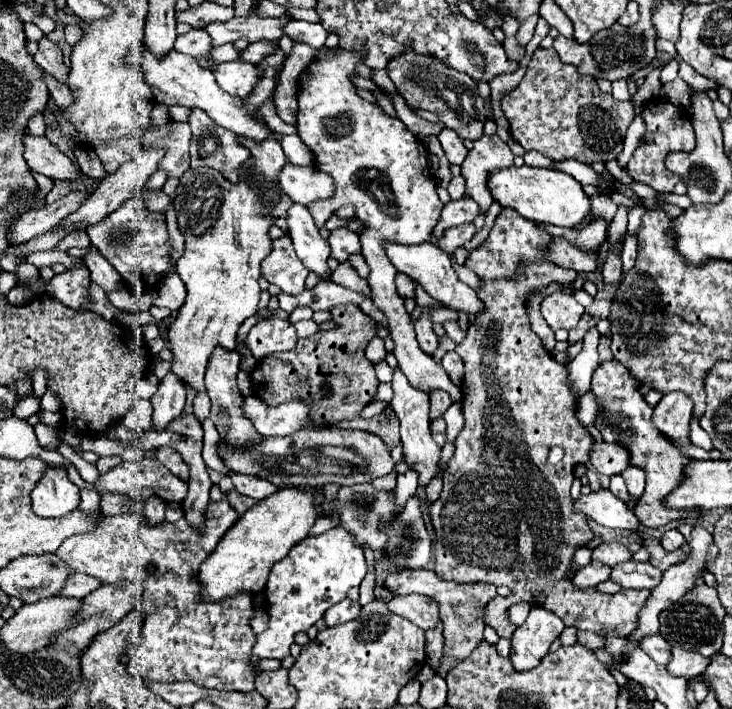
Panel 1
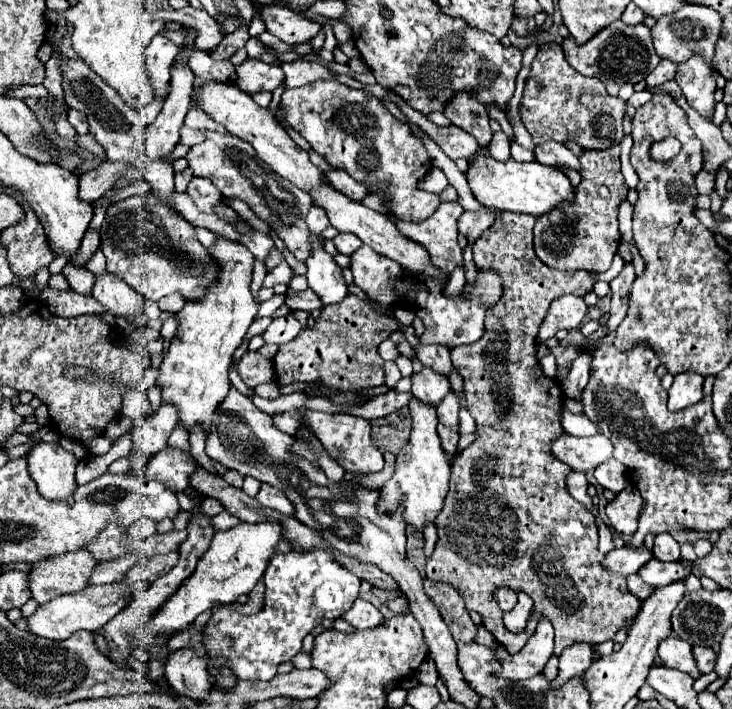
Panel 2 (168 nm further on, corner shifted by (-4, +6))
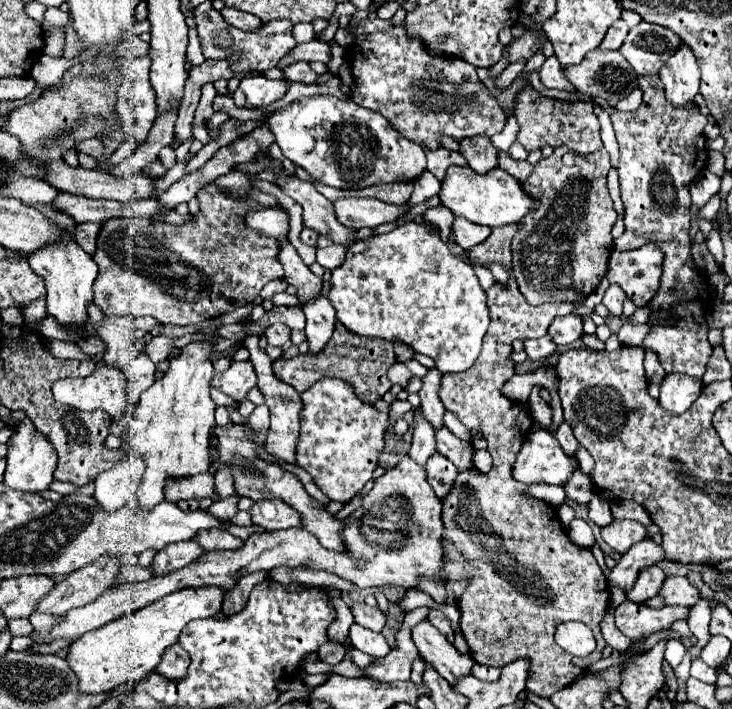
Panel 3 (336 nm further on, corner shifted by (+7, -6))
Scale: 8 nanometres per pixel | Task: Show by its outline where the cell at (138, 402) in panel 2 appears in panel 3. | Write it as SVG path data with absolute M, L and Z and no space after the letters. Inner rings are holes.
M99 362L95 372L87 378L63 378L53 384L53 396L57 402L67 404L77 410L105 410L113 420L121 420L127 410L125 396L125 376L123 372Z

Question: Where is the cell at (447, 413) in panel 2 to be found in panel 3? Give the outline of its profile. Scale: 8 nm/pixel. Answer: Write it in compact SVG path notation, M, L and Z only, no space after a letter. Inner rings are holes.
M441 428L435 432L435 440L437 440L437 452L443 454L445 458L449 458L459 472L473 468L473 446L465 440L459 440L457 436L453 436L447 428Z

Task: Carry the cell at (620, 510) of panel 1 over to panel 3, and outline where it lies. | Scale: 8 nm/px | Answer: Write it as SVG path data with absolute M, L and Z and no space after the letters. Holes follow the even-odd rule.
M613 520L611 526L601 528L601 536L619 554L625 554L633 544L649 538L647 528L635 520Z

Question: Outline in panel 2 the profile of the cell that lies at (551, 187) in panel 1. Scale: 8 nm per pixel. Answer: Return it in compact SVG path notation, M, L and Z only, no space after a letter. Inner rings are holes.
M478 156L470 162L466 178L468 178L468 184L474 192L474 196L484 206L492 206L492 208L500 208L500 210L542 216L542 214L548 214L550 210L558 208L562 202L574 200L574 186L570 184L568 176L562 170L544 166L536 160L528 162L528 164L520 164L512 158L508 162L496 162L490 156Z

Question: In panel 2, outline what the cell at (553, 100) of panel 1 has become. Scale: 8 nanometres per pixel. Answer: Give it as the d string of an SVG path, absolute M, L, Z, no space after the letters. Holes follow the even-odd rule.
M550 42L542 44L532 62L520 102L520 120L536 146L554 140L560 144L576 142L584 150L604 150L622 142L626 106L628 102L620 100L618 96L610 96L600 80L580 76L576 70L572 70L572 66L564 60L562 46Z

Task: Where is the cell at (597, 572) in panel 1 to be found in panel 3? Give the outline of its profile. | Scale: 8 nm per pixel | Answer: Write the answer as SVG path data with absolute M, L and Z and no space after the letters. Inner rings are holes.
M643 540L635 546L631 546L629 552L623 554L621 562L613 570L609 570L609 584L617 586L621 590L629 590L629 588L633 588L641 568L657 564L661 560L667 560L661 544L657 544L653 540Z

